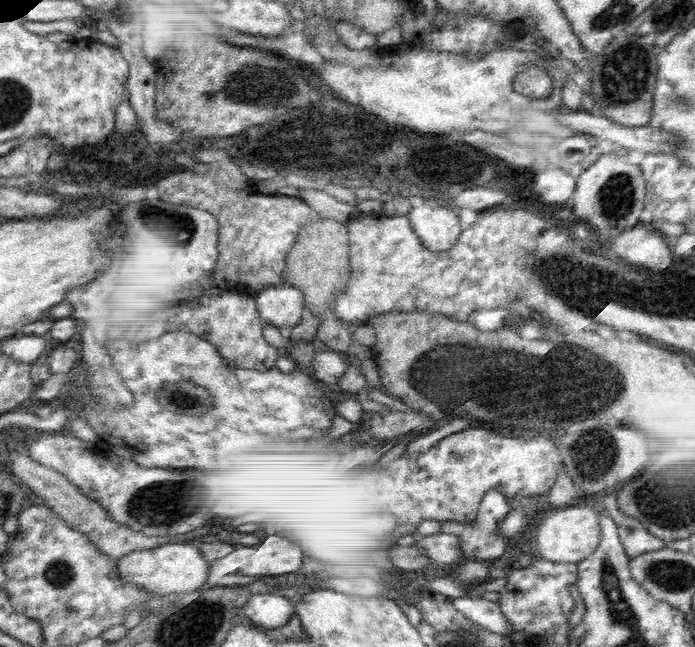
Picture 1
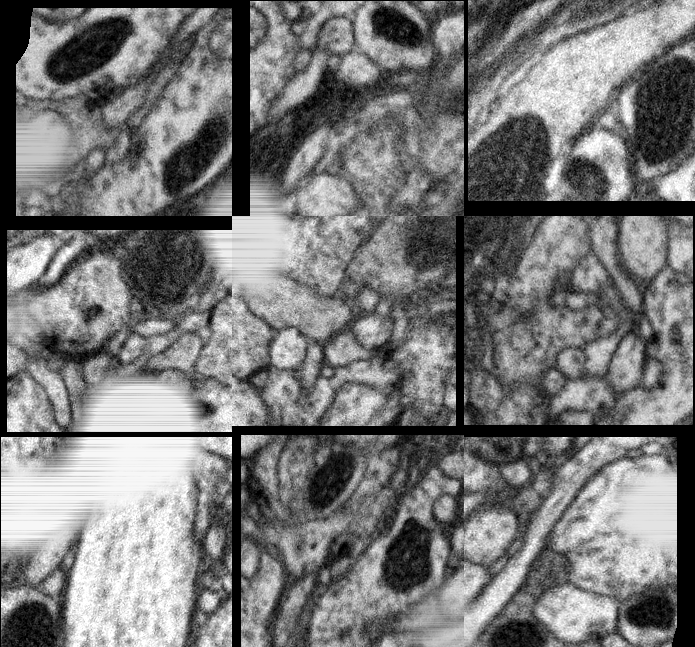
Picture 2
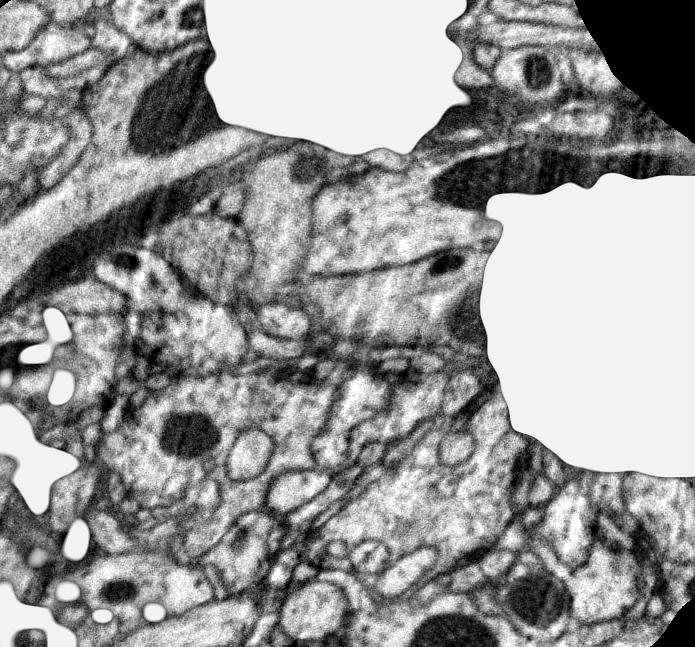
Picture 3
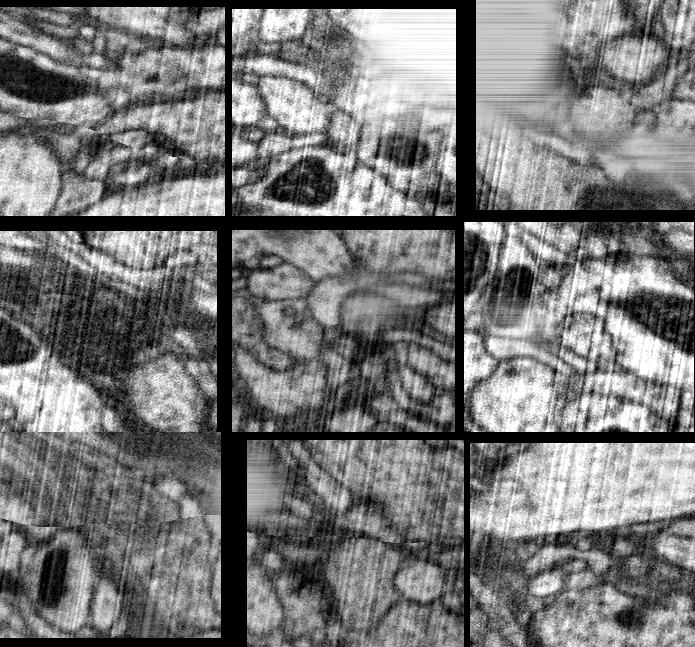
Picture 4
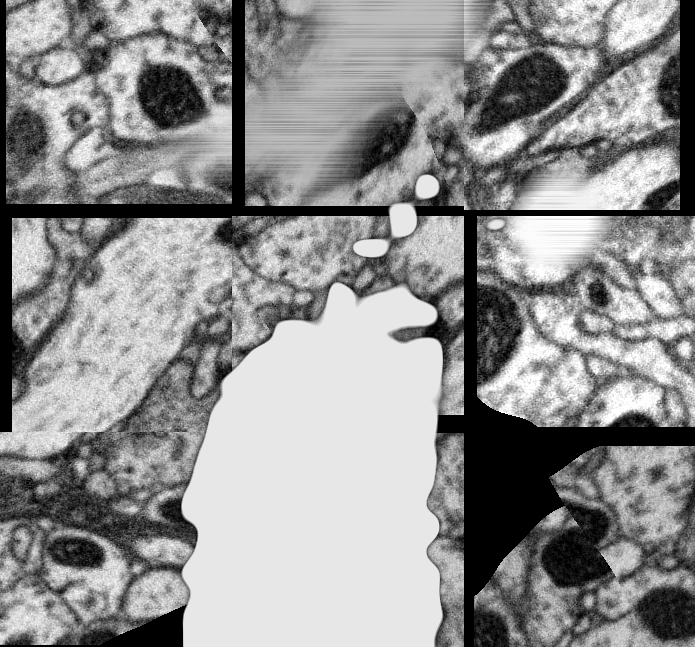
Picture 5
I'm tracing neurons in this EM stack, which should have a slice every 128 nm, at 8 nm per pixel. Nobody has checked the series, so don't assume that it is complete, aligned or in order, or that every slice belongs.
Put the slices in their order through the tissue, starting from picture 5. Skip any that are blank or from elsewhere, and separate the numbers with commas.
5, 4, 2, 1, 3

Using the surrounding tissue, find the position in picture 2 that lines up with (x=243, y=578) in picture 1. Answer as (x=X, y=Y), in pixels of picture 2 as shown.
(x=496, y=578)

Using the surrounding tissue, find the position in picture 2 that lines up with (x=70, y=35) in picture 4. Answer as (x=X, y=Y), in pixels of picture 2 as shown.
(x=354, y=536)

